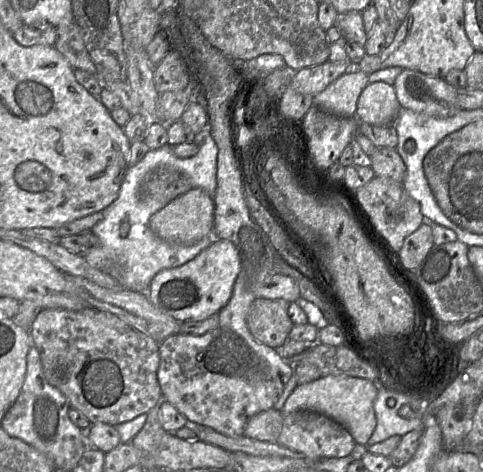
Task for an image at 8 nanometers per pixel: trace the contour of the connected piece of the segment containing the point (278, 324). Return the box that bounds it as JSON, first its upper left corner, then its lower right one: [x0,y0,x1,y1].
[246,298,294,350]

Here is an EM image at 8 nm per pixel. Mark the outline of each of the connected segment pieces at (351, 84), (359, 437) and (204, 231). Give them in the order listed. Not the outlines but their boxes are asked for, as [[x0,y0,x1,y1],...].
[[314,69,369,117],[283,375,378,445],[149,188,214,245]]

